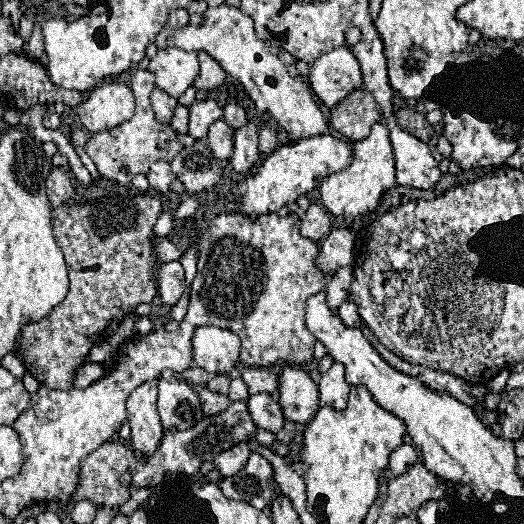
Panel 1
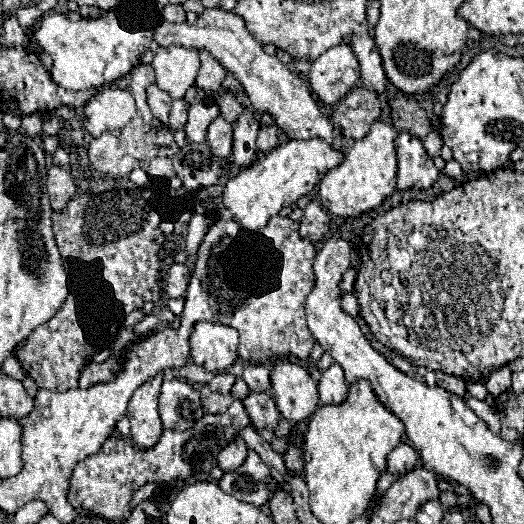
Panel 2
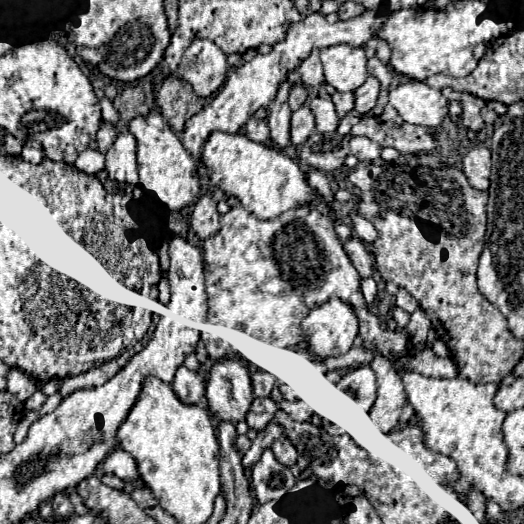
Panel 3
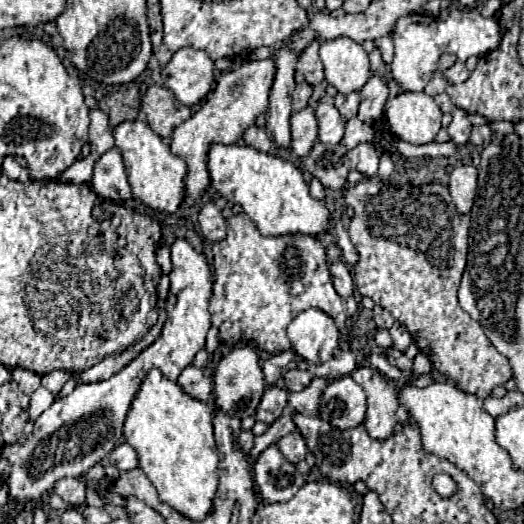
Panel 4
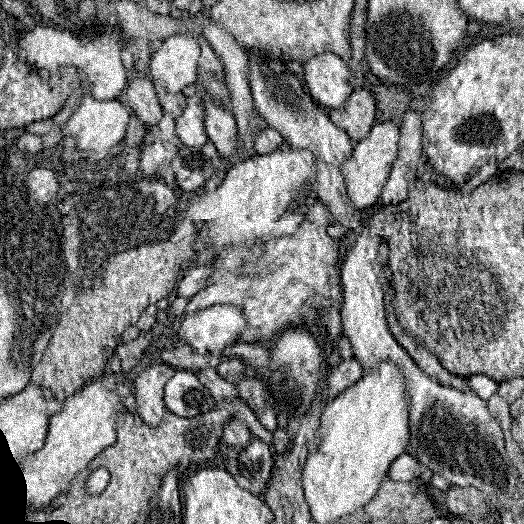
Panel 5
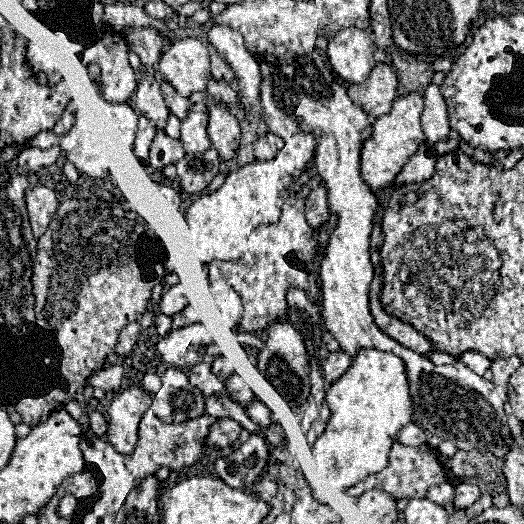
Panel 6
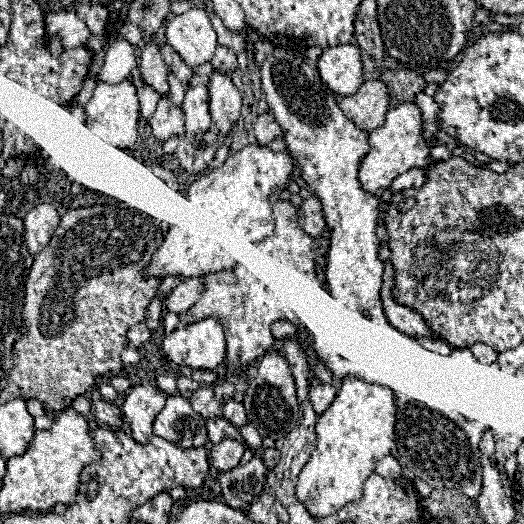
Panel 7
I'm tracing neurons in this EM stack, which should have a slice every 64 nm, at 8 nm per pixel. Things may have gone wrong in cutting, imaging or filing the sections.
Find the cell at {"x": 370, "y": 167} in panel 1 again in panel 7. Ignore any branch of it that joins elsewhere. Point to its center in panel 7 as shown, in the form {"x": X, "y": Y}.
{"x": 398, "y": 148}

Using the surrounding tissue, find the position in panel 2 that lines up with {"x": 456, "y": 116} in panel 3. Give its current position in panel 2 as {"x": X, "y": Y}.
{"x": 76, "y": 131}

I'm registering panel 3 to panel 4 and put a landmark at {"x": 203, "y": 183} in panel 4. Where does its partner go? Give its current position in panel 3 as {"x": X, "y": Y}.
{"x": 203, "y": 176}

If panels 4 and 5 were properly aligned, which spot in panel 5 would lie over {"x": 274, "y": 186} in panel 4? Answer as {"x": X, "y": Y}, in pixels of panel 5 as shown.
{"x": 256, "y": 187}

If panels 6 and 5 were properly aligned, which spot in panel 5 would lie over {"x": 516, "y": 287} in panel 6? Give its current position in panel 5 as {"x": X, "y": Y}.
{"x": 519, "y": 309}

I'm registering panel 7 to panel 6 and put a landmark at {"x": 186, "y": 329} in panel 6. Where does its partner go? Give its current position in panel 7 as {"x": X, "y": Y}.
{"x": 194, "y": 329}

